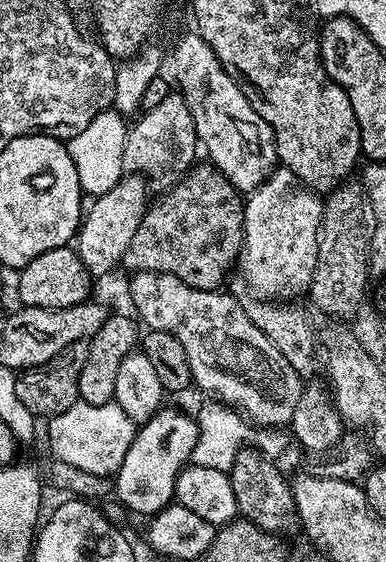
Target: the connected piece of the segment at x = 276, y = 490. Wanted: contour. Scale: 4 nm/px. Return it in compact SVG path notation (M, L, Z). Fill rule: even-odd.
M244 446L236 455L230 469L233 497L237 497L237 509L242 518L249 520L270 535L288 537L300 526L295 499L291 496L291 483L275 468L276 464L259 449Z

